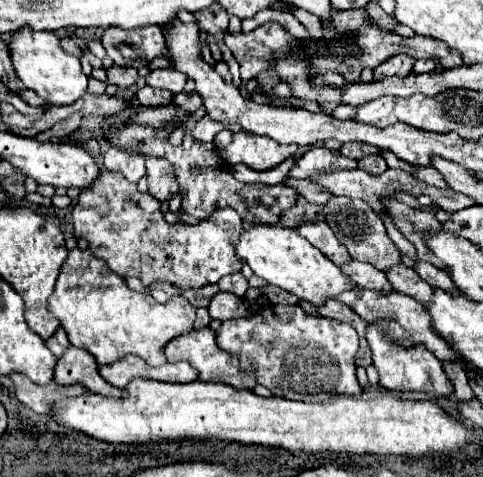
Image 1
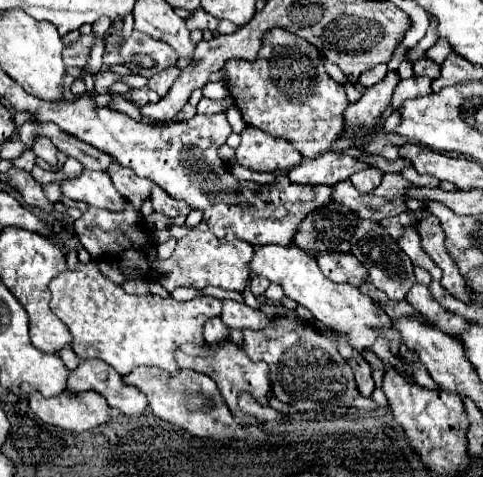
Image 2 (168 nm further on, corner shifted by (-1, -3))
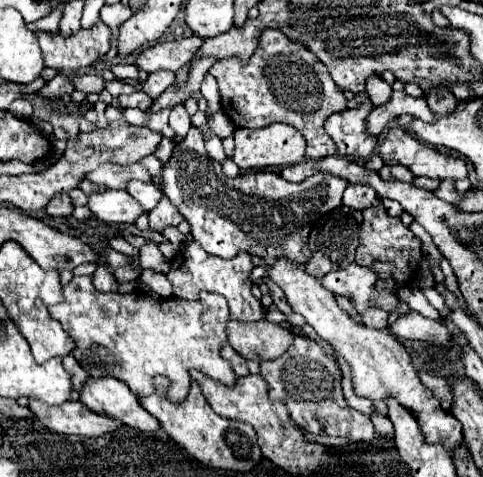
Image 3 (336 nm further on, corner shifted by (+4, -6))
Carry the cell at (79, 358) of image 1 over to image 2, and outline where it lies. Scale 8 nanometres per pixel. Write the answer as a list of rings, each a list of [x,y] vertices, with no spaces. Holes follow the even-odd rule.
[[[97,358],[79,362],[79,366],[67,378],[67,390],[95,390],[105,396],[111,408],[119,408],[125,416],[141,416],[147,408],[147,398],[135,386],[125,386],[121,376],[109,368],[109,364]]]

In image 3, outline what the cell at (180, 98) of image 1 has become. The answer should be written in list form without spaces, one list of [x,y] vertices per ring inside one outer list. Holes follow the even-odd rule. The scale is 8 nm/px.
[[[178,105],[170,111],[170,127],[176,131],[176,135],[182,139],[190,129],[190,115],[186,113],[184,105]]]

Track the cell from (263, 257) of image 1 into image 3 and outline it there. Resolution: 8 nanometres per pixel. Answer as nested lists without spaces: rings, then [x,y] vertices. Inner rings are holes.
[[[280,259],[270,267],[268,277],[286,293],[290,307],[300,313],[314,331],[326,339],[340,357],[344,357],[352,369],[352,387],[358,397],[372,401],[384,401],[388,397],[398,399],[402,407],[412,411],[420,423],[420,433],[426,443],[442,443],[450,455],[464,443],[460,421],[442,409],[440,401],[432,395],[428,387],[422,385],[406,347],[390,335],[386,329],[370,329],[366,325],[356,325],[336,303],[334,295],[320,285],[318,279],[304,271],[304,265],[296,265],[288,259]]]

